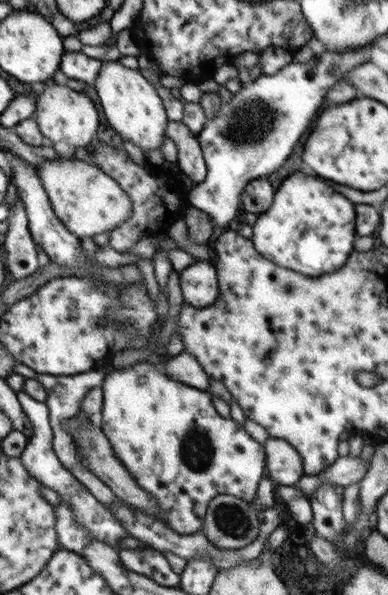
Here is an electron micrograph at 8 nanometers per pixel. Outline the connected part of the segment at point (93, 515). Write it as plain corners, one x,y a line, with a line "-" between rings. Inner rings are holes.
23,391
17,392
17,394
24,411
30,418
34,432
32,438
29,439
29,444
27,444
23,453
21,453
21,457
19,457
23,466
33,478
36,478
43,486
55,490
62,500
66,500
72,506
73,514
76,514
76,521
80,522
92,534
95,541
101,541
117,548
117,542
121,538
127,538
130,534
116,520
113,513
97,501
89,489
82,485
72,475
71,471
57,459
57,455
55,455
52,447
53,430
49,425
50,412
48,406
46,403
35,400
31,395

